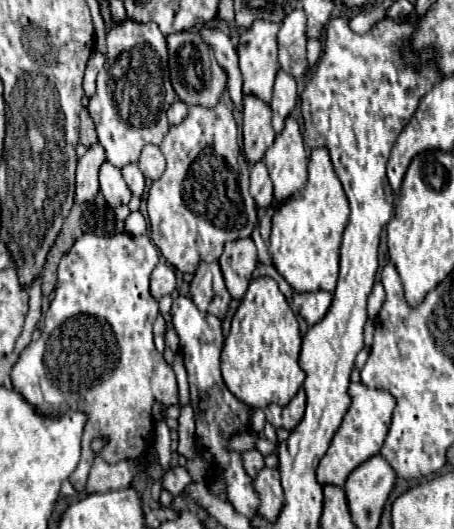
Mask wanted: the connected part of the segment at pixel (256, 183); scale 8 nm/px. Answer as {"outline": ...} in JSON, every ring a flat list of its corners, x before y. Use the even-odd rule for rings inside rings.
{"outline":[[263,162,253,164,251,168,251,196,259,208,269,208,273,202,273,186]]}

